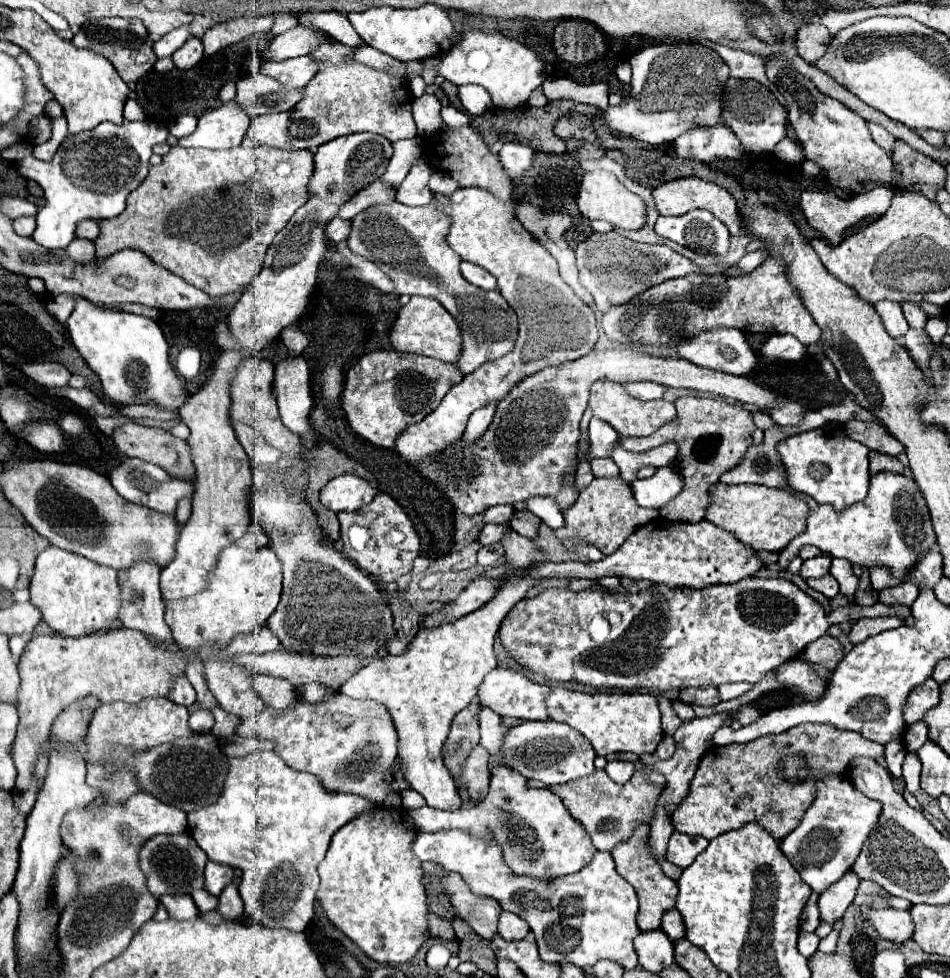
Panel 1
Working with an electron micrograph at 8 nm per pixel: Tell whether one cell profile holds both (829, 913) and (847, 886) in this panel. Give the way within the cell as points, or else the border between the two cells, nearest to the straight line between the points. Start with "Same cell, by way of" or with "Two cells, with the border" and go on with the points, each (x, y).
Same cell, by way of (836, 900)

